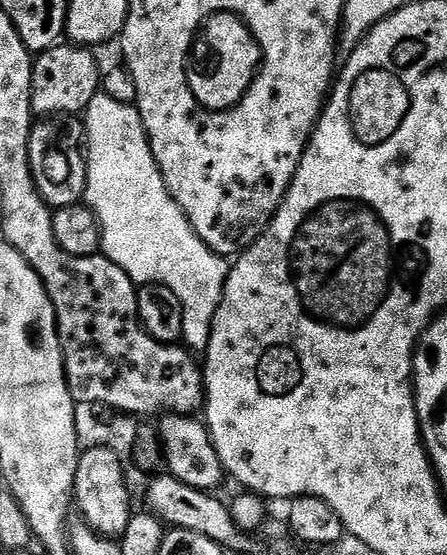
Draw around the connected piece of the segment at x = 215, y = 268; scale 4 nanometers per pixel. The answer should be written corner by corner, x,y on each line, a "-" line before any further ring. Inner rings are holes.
103,93
96,95
83,112
83,146
85,148
85,193
83,203
93,211
94,217
98,221
98,227
101,230
100,250
103,252
105,258
111,260
115,265
119,265
119,269
123,269
127,273
127,277
131,277
133,283
138,285
158,283
167,289
171,289
171,293
175,293
175,297
179,297
179,301
183,304
183,333
181,334
181,339
183,340
184,346
188,347
189,350
194,353
205,352
209,348
213,318
217,312
219,301
225,292
225,282
229,276
230,264
226,262
222,256
213,252
211,248
200,239
195,233
195,229
189,224
189,219
183,213
183,209
171,197
171,193
167,189
167,185
161,176
159,165
151,153
149,138
145,132
141,114
138,113
136,106
132,103
115,101
115,97
107,97

